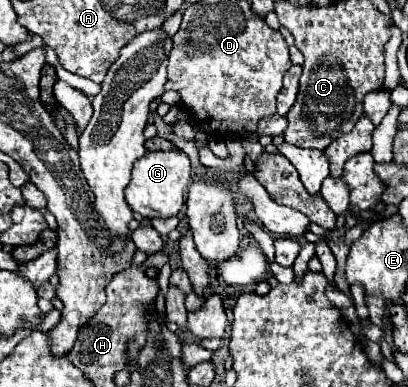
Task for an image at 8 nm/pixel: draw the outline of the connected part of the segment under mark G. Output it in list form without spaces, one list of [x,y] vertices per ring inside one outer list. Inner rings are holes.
[[[182,150],[146,152],[140,160],[136,160],[132,168],[132,180],[126,186],[126,204],[144,218],[176,216],[184,206],[184,198],[190,182],[192,182],[190,158]]]

